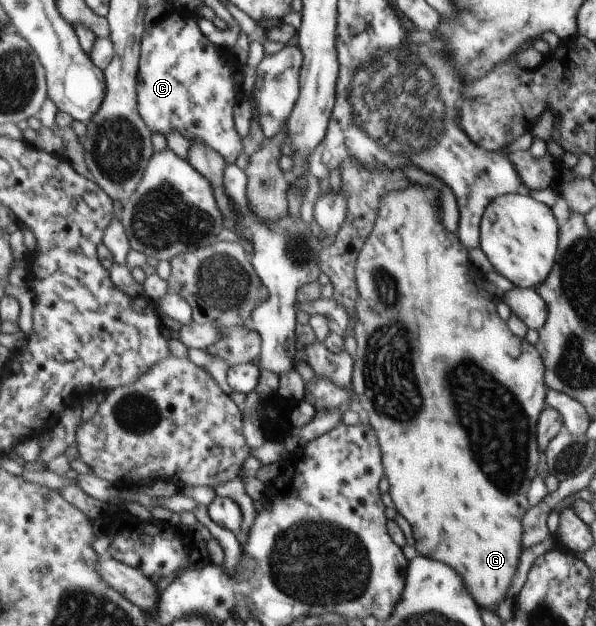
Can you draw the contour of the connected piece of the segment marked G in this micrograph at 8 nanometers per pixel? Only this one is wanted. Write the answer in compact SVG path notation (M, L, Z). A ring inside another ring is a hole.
M412 185L408 189L389 191L381 197L379 213L372 233L369 235L364 247L357 259L357 315L355 325L355 339L358 345L356 349L355 368L353 373L353 386L358 400L362 405L369 421L376 431L379 444L382 448L385 476L388 479L389 493L398 513L402 513L416 531L416 551L426 557L434 557L450 567L454 567L462 576L465 588L482 608L496 610L498 605L509 595L509 589L517 577L518 568L521 565L523 549L523 536L525 535L524 515L532 506L529 502L529 491L534 478L538 473L538 461L540 461L540 445L537 440L537 425L541 413L548 405L546 398L550 390L545 382L545 361L536 345L528 343L525 338L514 335L506 321L502 321L494 309L492 313L484 307L490 305L484 297L476 295L476 281L468 275L468 249L460 243L460 239L452 239L454 235L448 233L448 229L442 223L442 191L436 187L424 187L424 185ZM406 313L416 313L416 323L410 323L408 319L402 319ZM460 323L462 329L466 329L466 337L460 339Z

